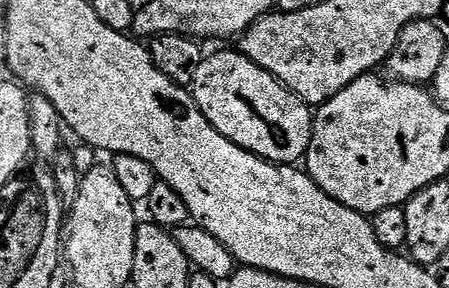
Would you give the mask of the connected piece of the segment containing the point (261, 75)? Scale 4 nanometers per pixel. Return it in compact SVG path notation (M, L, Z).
M238 49L215 51L212 55L210 52L203 58L201 69L197 69L195 74L193 94L195 104L201 109L201 113L205 113L209 125L213 125L213 129L217 129L221 137L229 137L233 145L253 153L258 159L280 165L295 165L306 156L311 140L312 108Z

